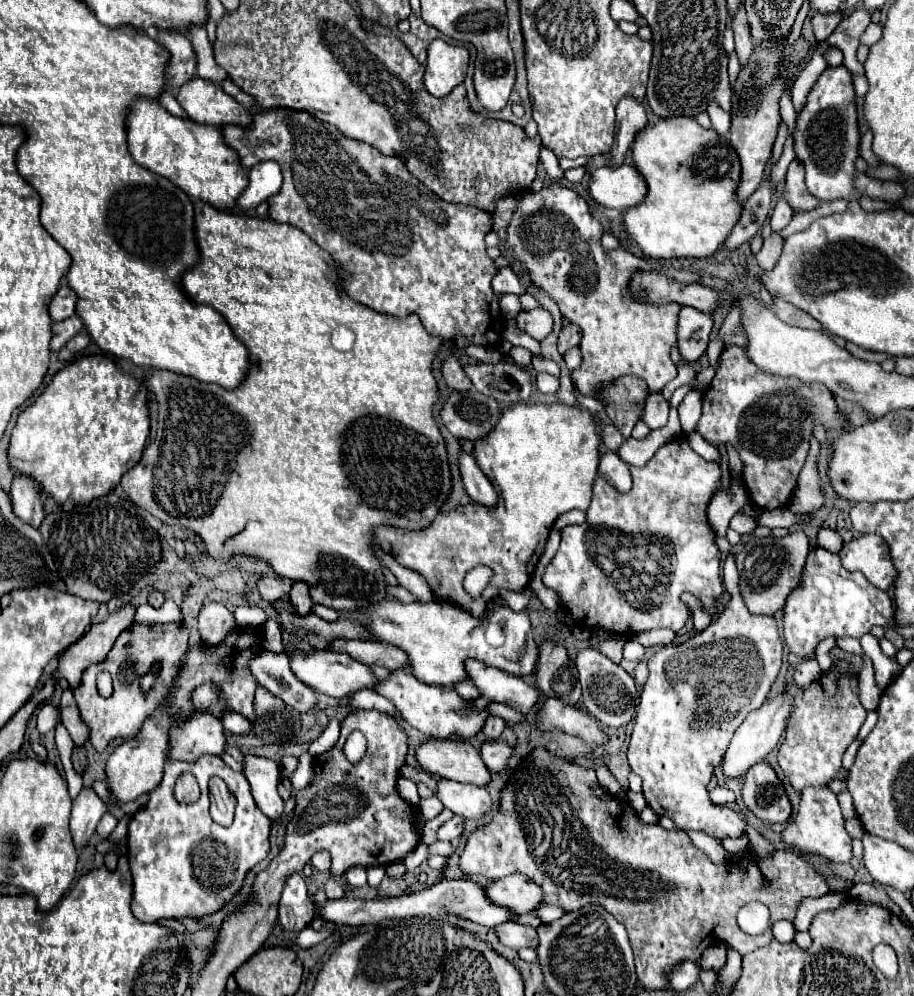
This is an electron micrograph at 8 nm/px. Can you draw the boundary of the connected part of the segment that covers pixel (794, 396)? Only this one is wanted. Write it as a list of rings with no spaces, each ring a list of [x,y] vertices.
[[[727,347],[721,357],[721,367],[713,377],[709,389],[703,395],[703,415],[697,425],[697,433],[701,433],[711,445],[731,443],[739,449],[743,461],[743,479],[747,483],[749,499],[759,509],[781,509],[789,505],[791,493],[797,485],[797,475],[805,463],[809,441],[813,437],[813,425],[819,423],[827,431],[845,431],[849,427],[849,417],[839,411],[831,391],[821,383],[805,383],[795,377],[779,377],[759,369],[743,347]]]

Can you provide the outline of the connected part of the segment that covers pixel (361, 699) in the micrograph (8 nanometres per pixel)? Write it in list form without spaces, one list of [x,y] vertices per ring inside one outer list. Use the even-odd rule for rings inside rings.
[[[359,691],[355,695],[349,697],[349,711],[355,711],[355,709],[377,709],[381,713],[387,713],[387,715],[393,715],[393,717],[401,717],[399,711],[395,709],[395,705],[385,699],[383,695],[379,695],[377,691]]]

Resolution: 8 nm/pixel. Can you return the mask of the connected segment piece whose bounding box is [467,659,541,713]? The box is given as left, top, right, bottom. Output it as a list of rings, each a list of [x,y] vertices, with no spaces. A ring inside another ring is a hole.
[[[469,659],[467,671],[471,671],[471,681],[481,689],[483,697],[509,705],[521,713],[529,713],[541,699],[541,693],[525,679],[503,673],[497,667]]]

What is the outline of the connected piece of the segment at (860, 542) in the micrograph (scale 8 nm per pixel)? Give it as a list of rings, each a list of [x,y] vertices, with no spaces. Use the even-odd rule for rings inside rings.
[[[859,535],[843,545],[839,551],[841,563],[849,571],[861,571],[869,583],[879,589],[893,585],[895,567],[891,563],[889,549],[879,535]]]

